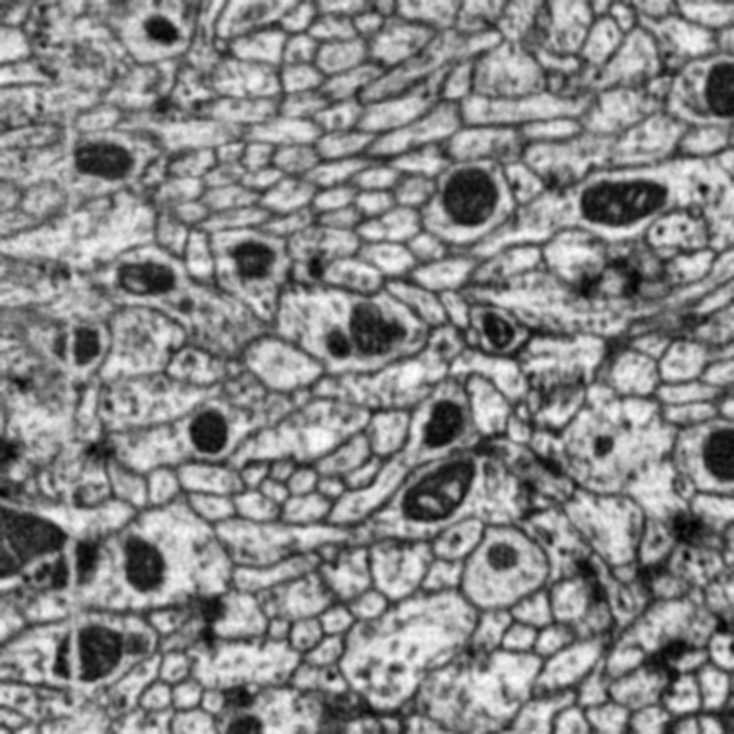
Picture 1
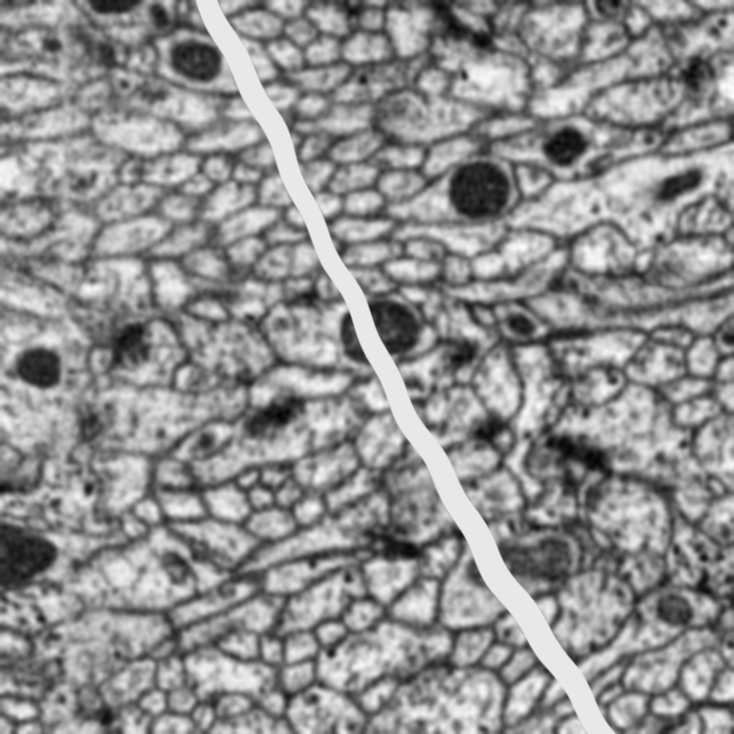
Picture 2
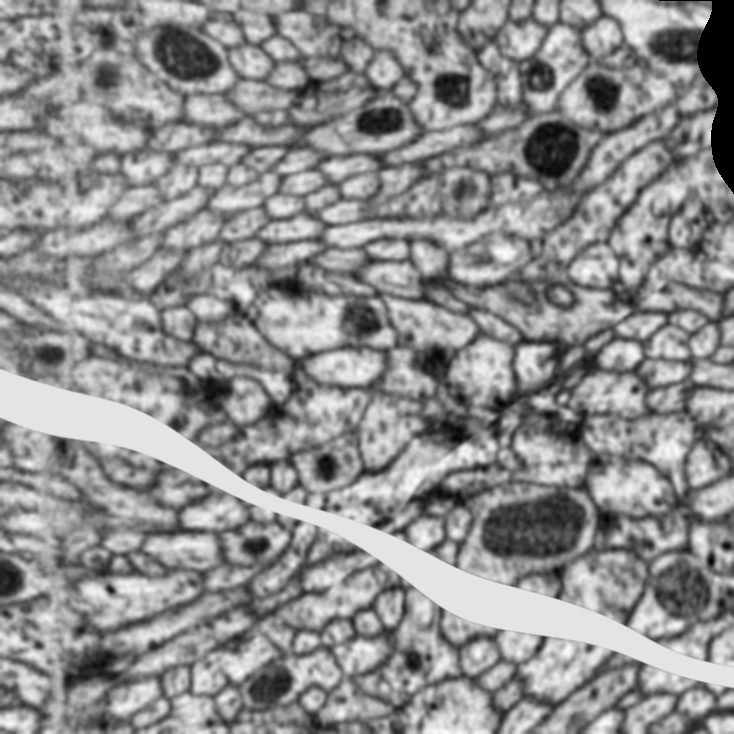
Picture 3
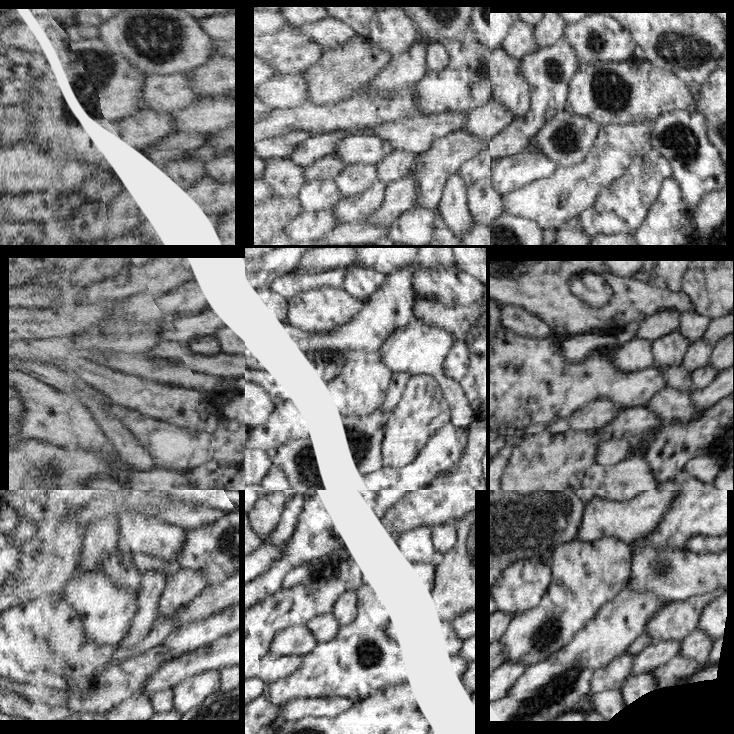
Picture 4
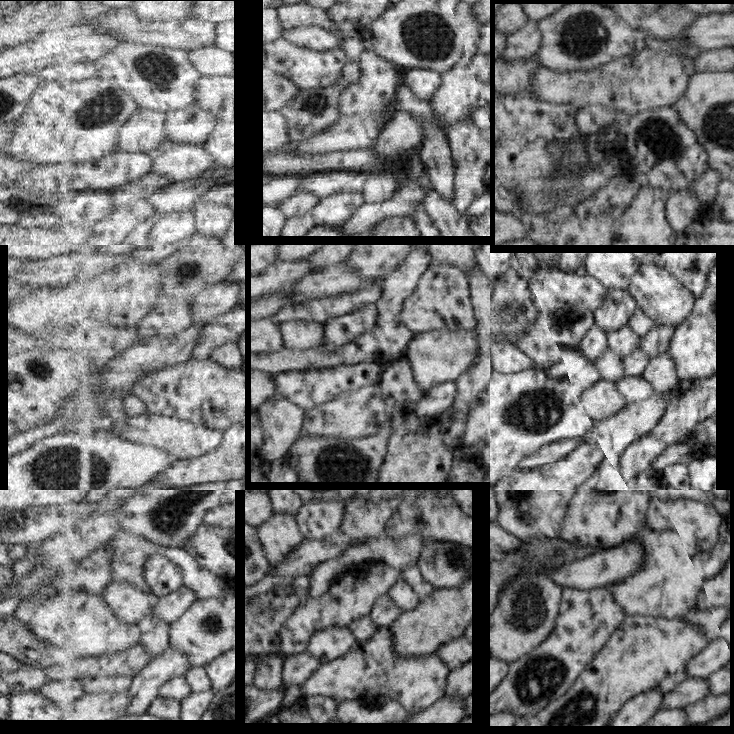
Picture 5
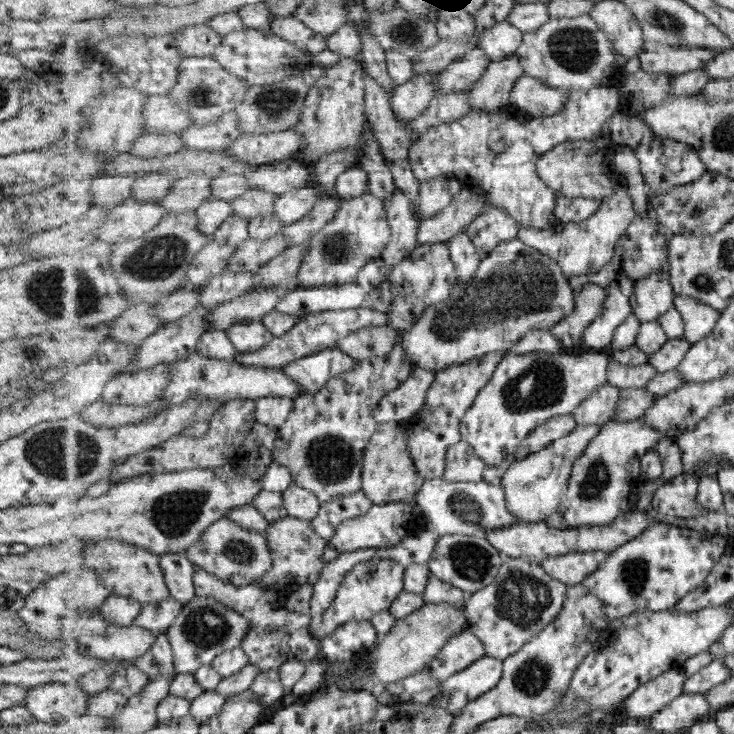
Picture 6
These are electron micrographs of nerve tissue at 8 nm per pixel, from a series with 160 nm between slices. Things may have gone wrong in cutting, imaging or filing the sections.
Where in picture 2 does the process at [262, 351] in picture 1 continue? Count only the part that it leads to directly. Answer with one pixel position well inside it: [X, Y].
[293, 382]

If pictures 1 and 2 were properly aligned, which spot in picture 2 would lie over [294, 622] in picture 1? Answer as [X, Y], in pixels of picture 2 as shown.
[283, 633]

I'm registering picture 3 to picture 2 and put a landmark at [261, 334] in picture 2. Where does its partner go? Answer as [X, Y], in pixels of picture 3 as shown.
[251, 320]

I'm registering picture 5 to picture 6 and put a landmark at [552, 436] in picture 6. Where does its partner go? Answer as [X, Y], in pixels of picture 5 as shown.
[541, 459]

